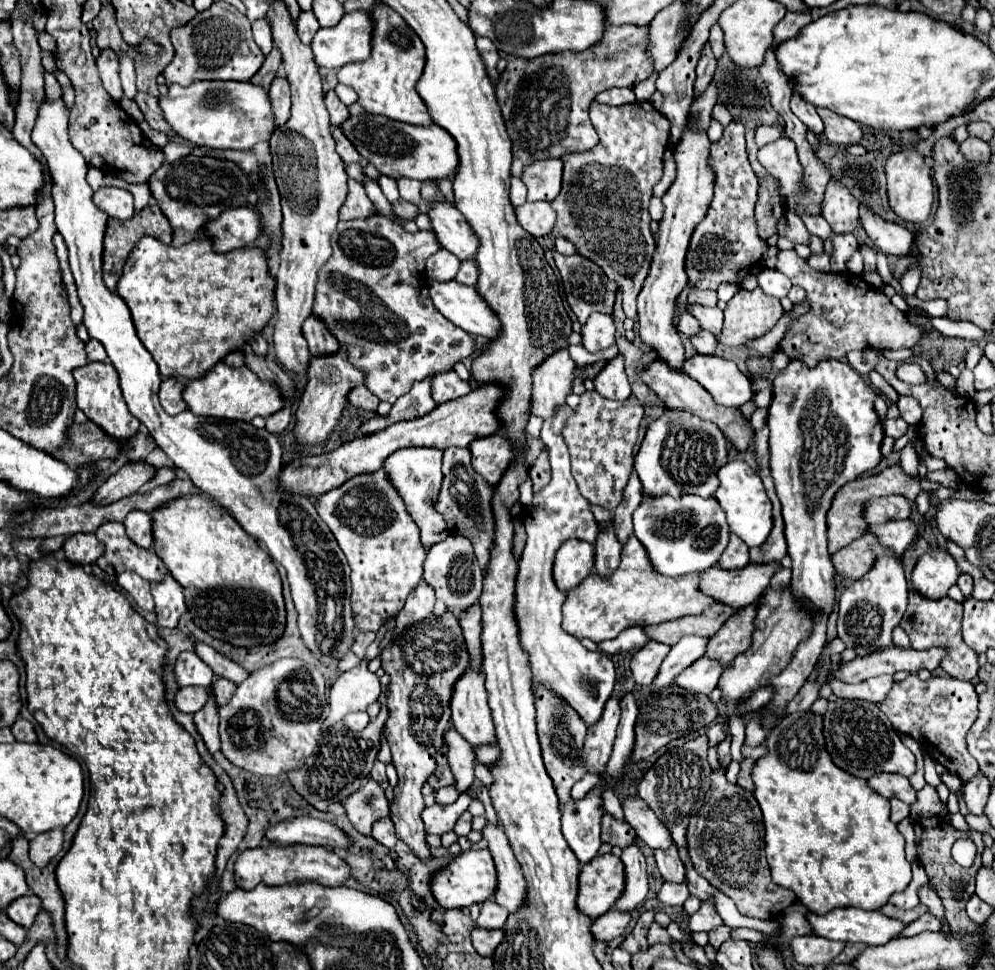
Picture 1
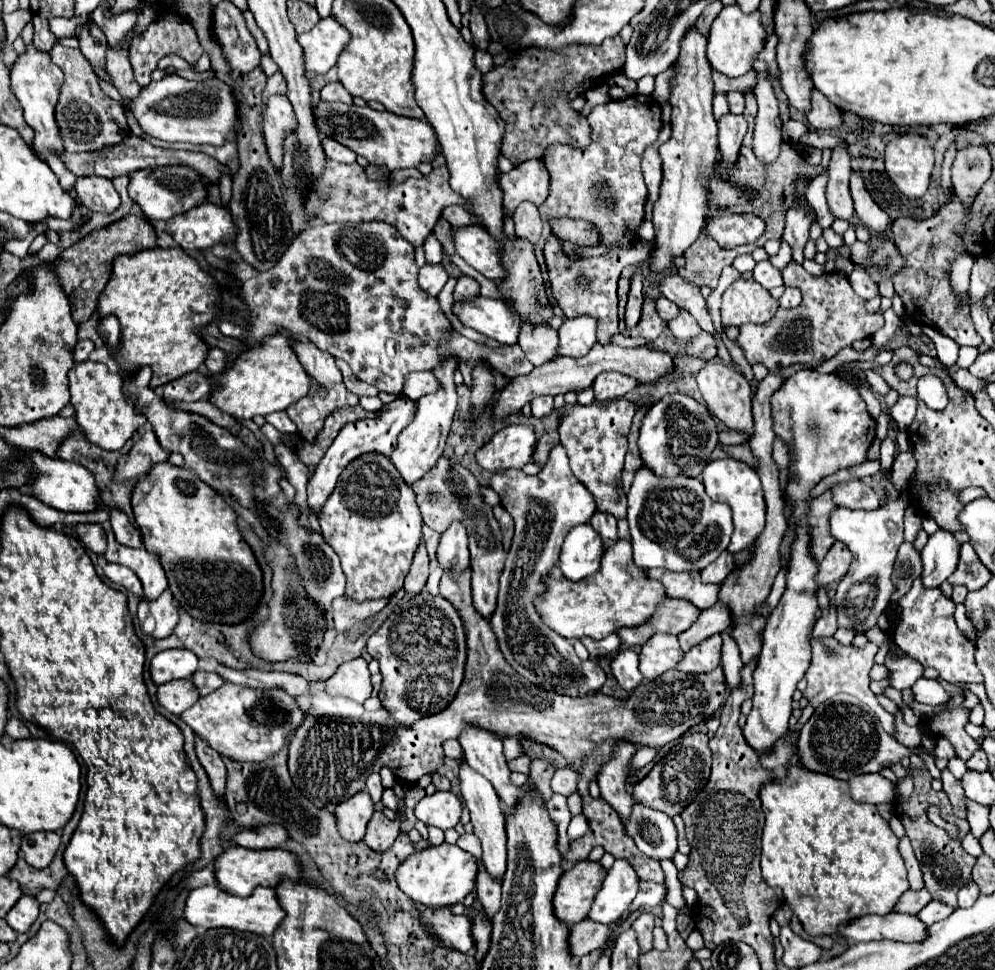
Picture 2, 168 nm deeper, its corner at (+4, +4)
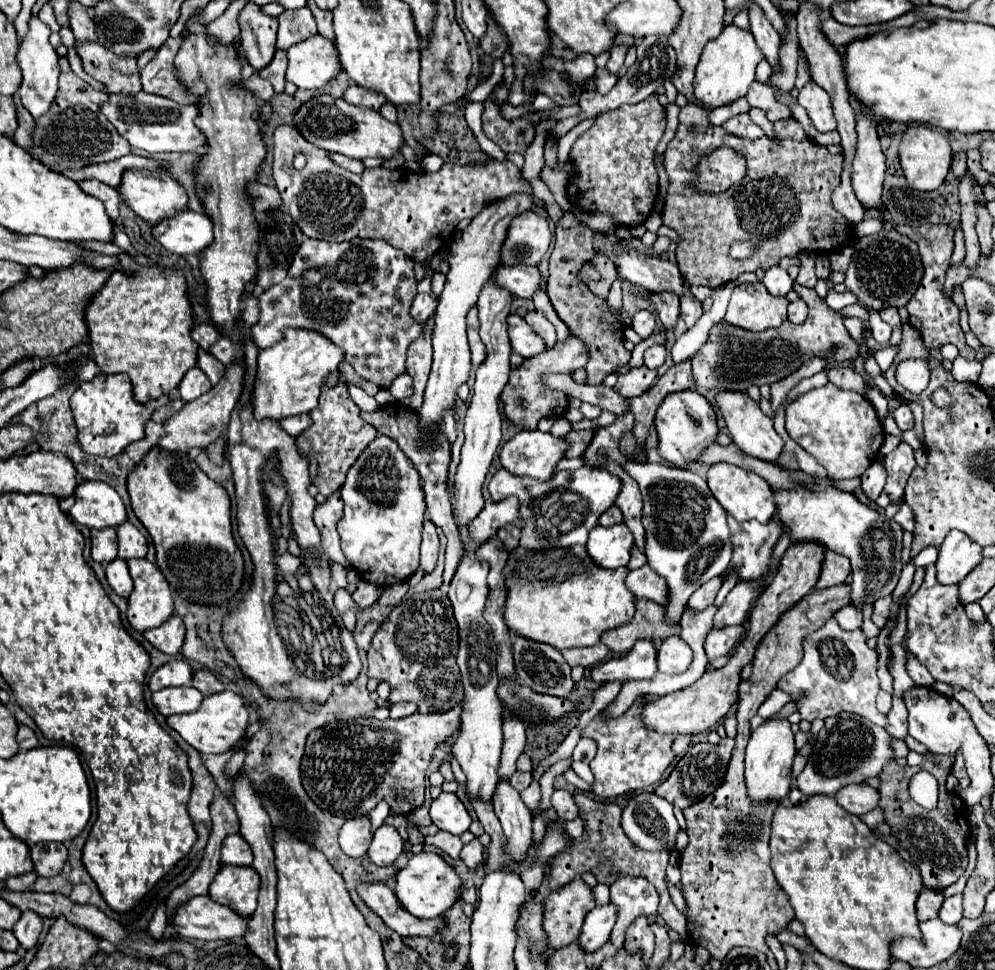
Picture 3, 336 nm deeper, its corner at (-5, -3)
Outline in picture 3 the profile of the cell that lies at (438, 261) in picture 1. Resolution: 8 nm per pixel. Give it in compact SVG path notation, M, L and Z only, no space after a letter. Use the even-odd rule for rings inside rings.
M416 294L414 302L412 302L412 316L420 322L426 322L438 306L438 298L434 294Z

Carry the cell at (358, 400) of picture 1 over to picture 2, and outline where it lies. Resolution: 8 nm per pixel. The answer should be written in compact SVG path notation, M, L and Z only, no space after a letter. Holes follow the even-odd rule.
M337 359L337 367L339 367L339 371L343 373L343 383L345 383L345 387L347 387L351 393L355 393L357 397L361 397L361 395L375 397L375 395L379 393L373 385L367 385L367 383L363 383L363 381L359 381L359 379L351 373L349 365L347 365L347 363L343 363L341 359Z

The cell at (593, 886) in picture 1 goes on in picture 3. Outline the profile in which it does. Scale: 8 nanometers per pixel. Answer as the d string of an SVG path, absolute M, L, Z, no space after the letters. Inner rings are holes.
M576 878L554 890L544 900L544 930L548 934L550 948L562 948L580 936L584 916L596 906L592 888Z

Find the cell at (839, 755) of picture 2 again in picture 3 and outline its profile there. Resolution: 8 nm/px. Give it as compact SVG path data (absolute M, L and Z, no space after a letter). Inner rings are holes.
M840 712L838 716L830 716L824 720L824 728L816 736L812 754L808 756L806 768L796 778L796 786L804 792L804 796L834 796L840 788L848 784L860 784L868 778L878 776L890 760L894 760L892 736L884 728L856 714Z

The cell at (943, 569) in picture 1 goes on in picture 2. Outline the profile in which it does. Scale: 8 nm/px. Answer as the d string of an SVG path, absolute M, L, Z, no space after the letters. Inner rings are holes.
M935 531L927 545L921 551L923 559L923 585L939 587L957 567L959 563L959 547L961 543L949 531Z

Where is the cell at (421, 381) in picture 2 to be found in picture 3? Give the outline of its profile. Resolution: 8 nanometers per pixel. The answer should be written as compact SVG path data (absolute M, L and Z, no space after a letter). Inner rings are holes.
M404 374L404 376L398 376L394 382L392 382L392 388L388 388L388 392L392 396L396 396L398 400L404 400L404 398L410 398L414 394L414 388L412 388L412 376Z

